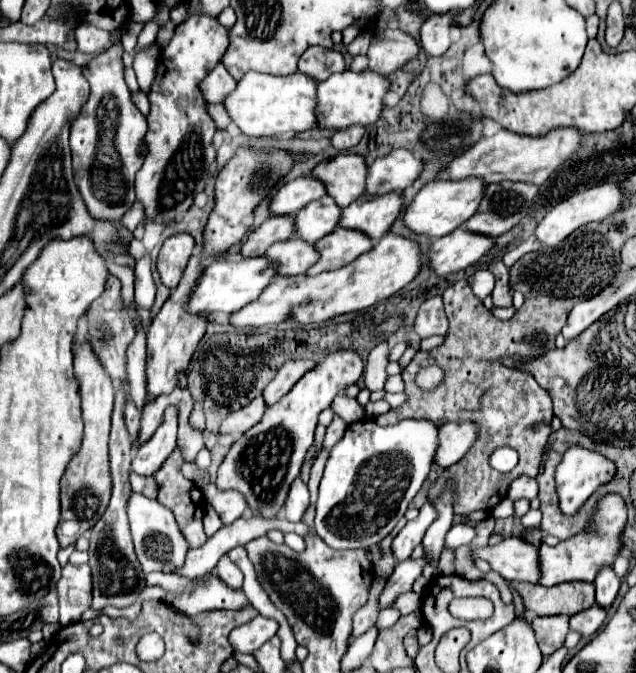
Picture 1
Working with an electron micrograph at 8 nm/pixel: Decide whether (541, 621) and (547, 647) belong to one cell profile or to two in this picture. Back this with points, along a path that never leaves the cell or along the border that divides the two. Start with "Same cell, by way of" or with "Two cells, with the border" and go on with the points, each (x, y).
Same cell, by way of (549, 634)

